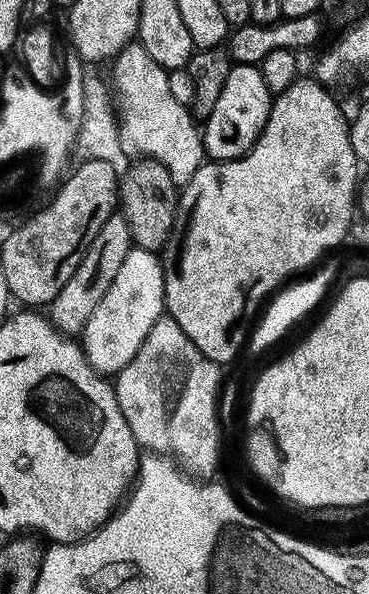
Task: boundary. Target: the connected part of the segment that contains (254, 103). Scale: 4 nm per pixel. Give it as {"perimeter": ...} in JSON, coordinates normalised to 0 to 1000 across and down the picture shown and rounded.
{"perimeter":[[[637,108],[621,131],[610,131],[610,146],[577,178],[577,192],[545,215],[550,254],[572,269],[640,269],[667,263],[696,232],[713,224],[718,205],[734,190],[740,158],[707,131],[707,118],[688,108]]]}

